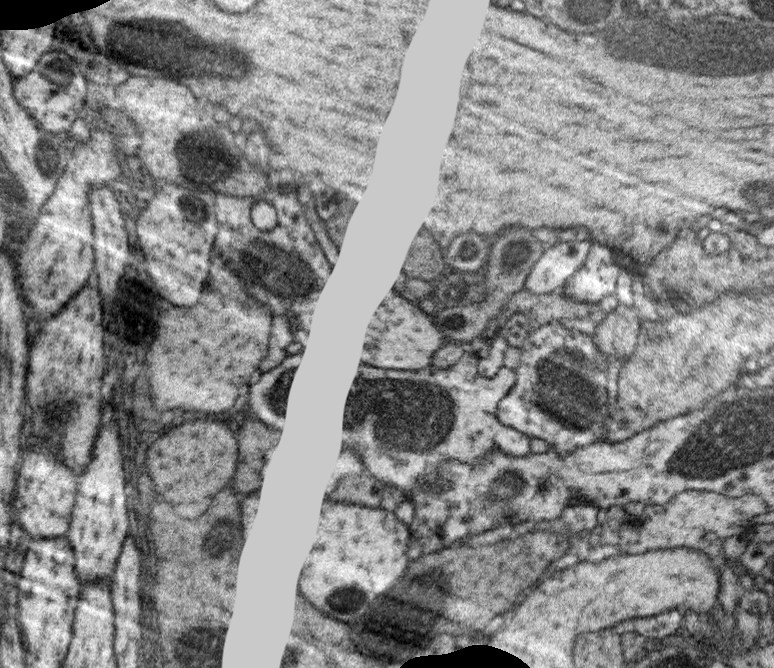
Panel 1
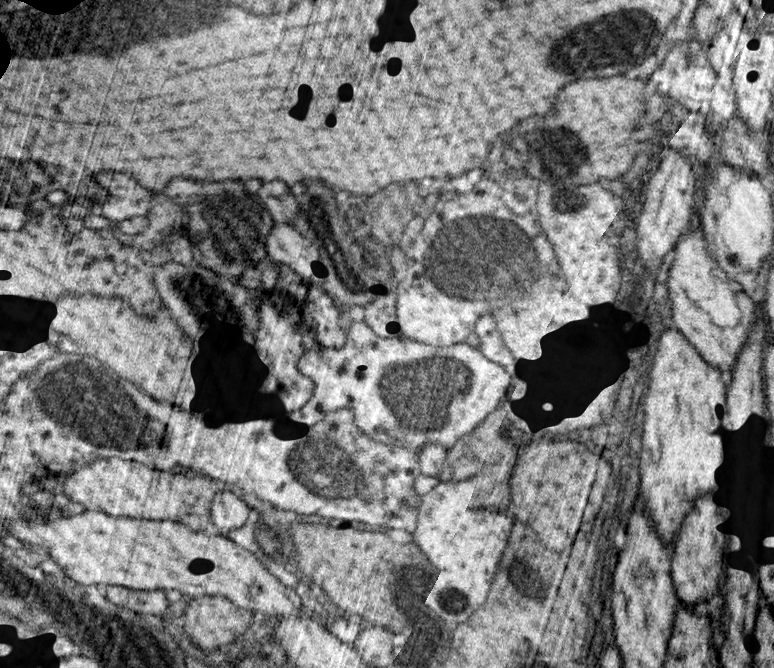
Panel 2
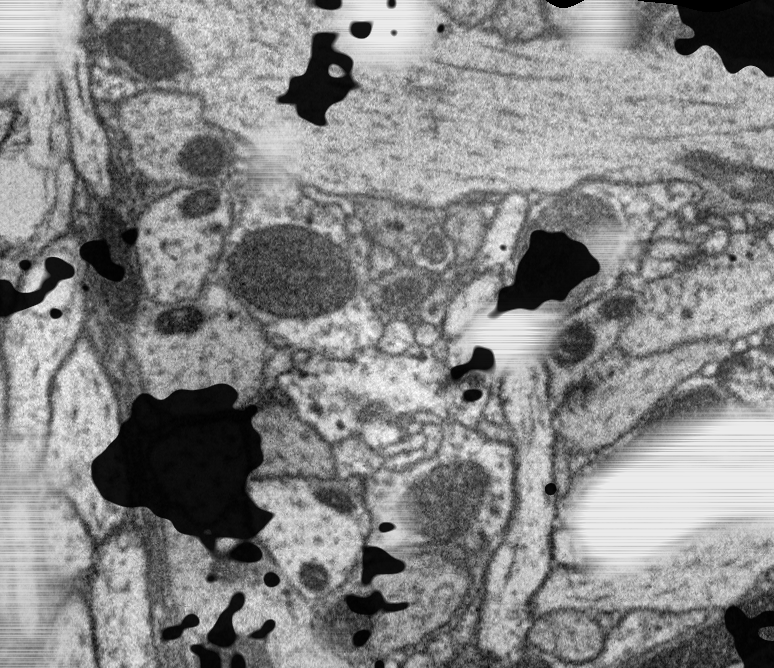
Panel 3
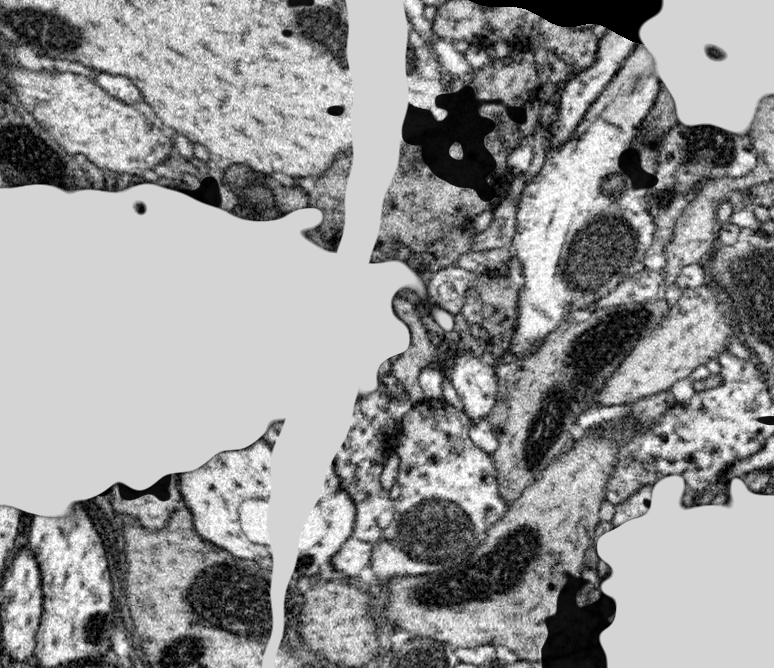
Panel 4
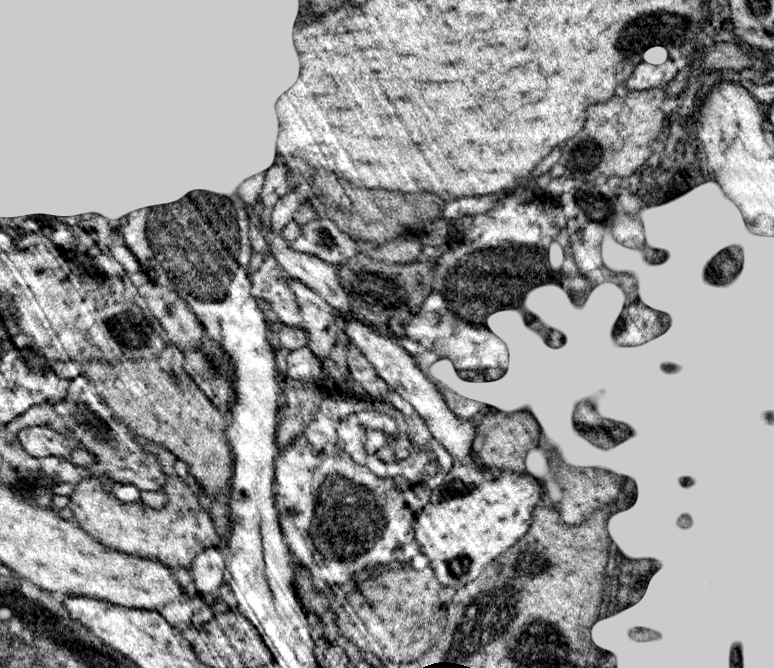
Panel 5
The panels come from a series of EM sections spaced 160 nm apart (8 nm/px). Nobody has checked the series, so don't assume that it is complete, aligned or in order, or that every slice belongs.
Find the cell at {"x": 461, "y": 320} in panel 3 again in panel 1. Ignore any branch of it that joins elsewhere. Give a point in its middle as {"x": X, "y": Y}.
{"x": 549, "y": 274}

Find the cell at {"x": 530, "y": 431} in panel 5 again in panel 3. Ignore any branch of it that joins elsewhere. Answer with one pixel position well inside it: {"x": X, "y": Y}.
{"x": 281, "y": 445}

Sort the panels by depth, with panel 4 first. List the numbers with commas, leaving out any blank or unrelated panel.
4, 5, 3, 2, 1

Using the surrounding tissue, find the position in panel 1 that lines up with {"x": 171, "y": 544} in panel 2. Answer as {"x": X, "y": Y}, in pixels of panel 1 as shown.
{"x": 628, "y": 574}

